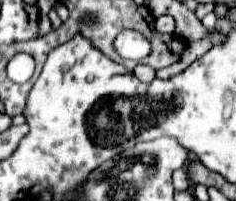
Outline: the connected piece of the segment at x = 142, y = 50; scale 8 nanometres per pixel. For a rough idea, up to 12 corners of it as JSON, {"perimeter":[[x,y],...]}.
{"perimeter":[[123,30],[115,50],[141,62],[151,50],[145,36]]}

